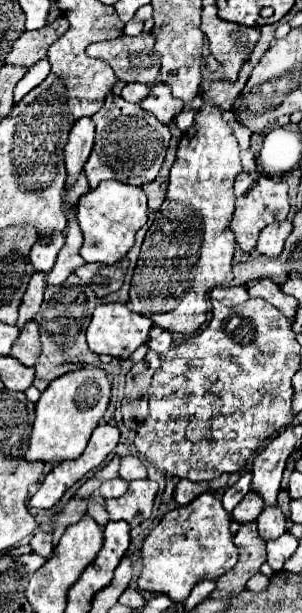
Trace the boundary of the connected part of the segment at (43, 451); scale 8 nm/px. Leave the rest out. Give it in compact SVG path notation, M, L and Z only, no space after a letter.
M86 364L76 372L68 372L52 380L36 402L36 420L32 426L30 446L24 458L42 462L62 462L78 458L86 450L92 430L98 426L108 408L110 388L110 376L104 368L94 364Z

